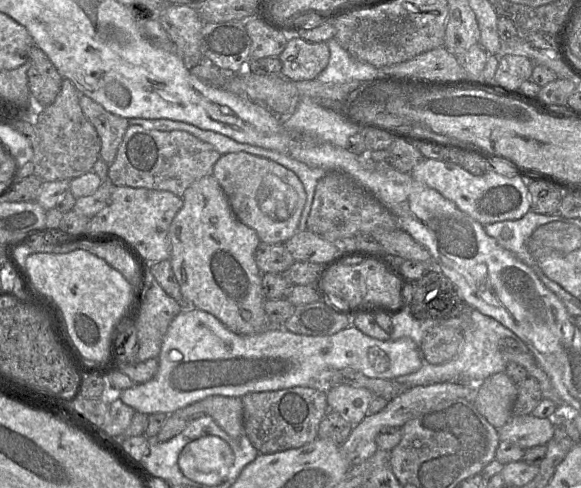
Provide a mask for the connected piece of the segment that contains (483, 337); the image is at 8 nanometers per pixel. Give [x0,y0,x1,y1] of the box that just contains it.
[393,308,510,386]

